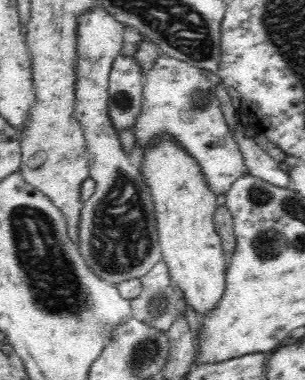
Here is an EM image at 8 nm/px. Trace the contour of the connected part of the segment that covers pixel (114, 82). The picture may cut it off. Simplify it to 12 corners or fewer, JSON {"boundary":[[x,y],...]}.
{"boundary":[[122,55],[108,77],[108,117],[131,129],[142,108],[142,67]]}

